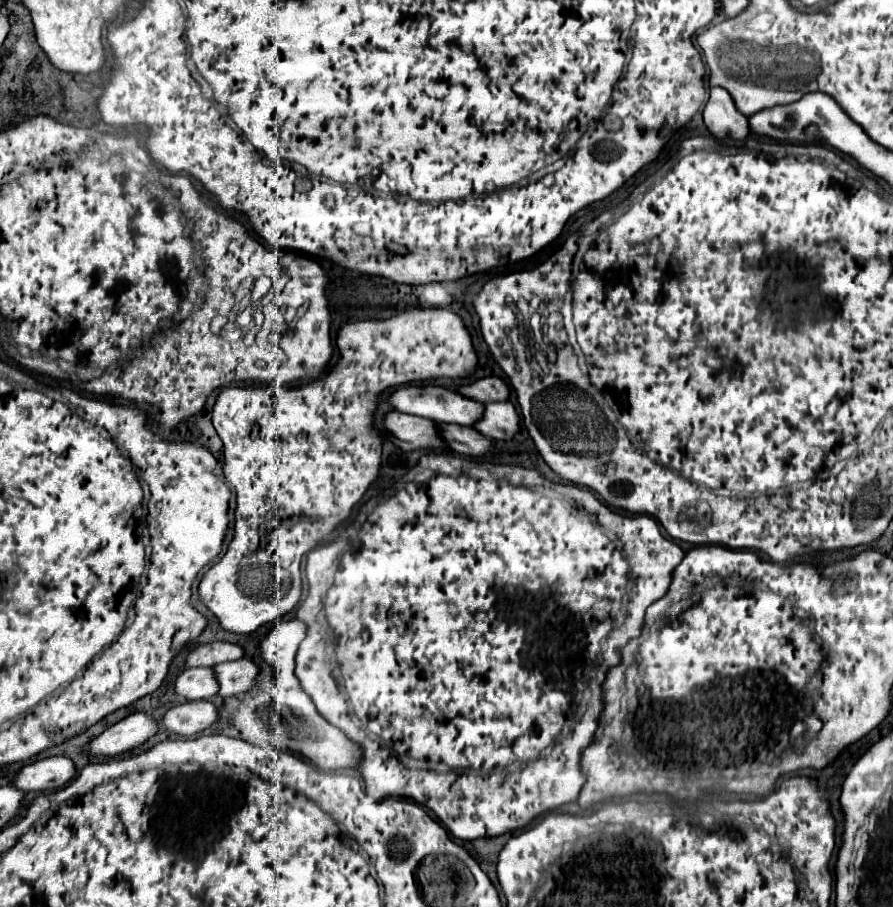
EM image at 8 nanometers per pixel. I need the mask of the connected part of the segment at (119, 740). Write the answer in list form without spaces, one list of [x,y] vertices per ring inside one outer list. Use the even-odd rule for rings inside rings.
[[[130,713],[122,721],[108,727],[102,735],[92,739],[84,751],[88,755],[102,755],[102,757],[114,757],[124,751],[130,751],[138,745],[142,745],[146,739],[156,735],[158,725],[152,721],[146,713]]]

